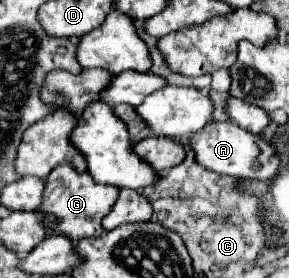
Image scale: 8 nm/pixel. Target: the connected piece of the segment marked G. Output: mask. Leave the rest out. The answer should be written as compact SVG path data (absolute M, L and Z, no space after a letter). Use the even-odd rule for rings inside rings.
M61 164L57 166L45 180L45 196L43 196L43 208L47 214L53 214L57 218L57 224L53 224L51 228L69 236L71 240L81 240L87 236L99 236L103 232L101 220L103 216L107 216L107 212L111 212L111 208L117 202L119 196L117 186L107 186L107 184L97 184L89 172L79 174L75 172L73 164Z

